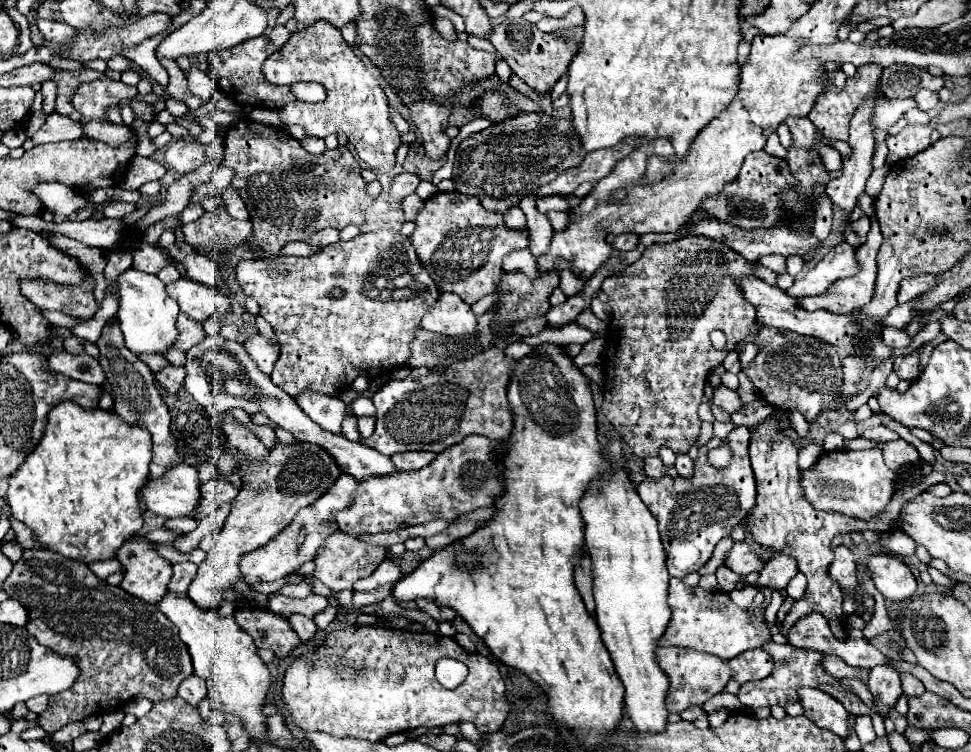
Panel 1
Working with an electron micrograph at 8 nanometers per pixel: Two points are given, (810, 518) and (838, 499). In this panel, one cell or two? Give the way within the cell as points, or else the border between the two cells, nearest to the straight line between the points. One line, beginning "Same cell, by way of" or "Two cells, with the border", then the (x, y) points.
Two cells, with the border (801, 477), (804, 495), (816, 509), (825, 512), (843, 513), (848, 515), (848, 517), (858, 518), (862, 521), (872, 520)

